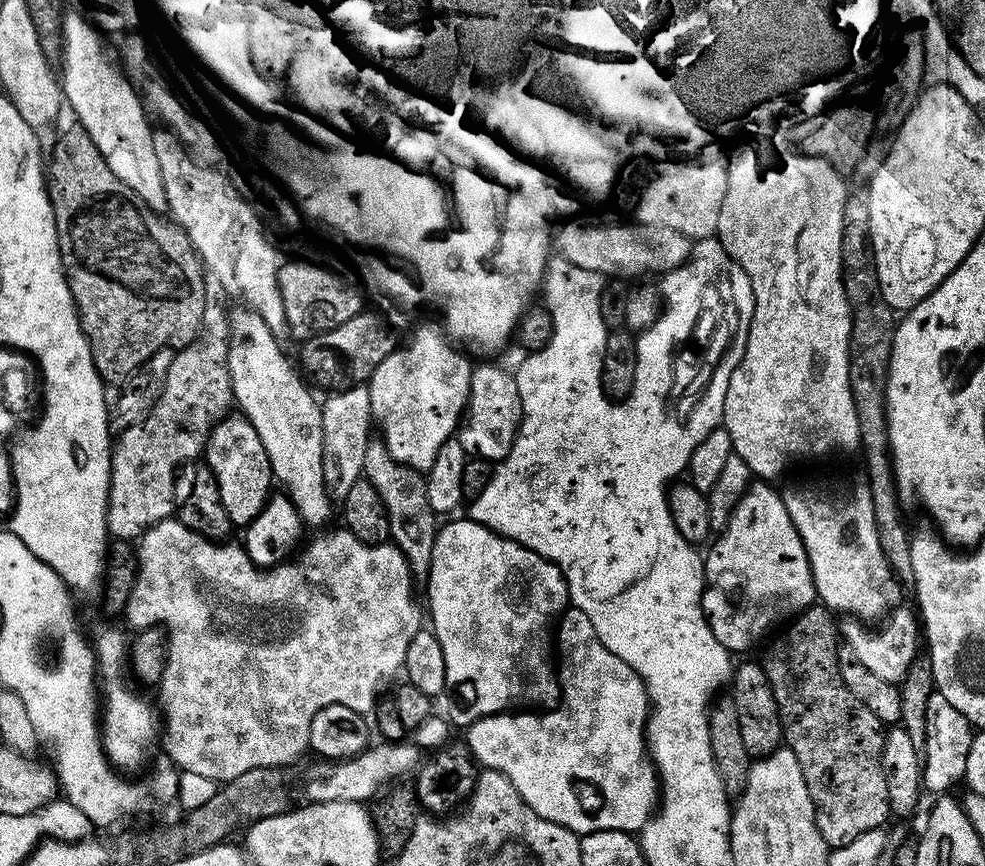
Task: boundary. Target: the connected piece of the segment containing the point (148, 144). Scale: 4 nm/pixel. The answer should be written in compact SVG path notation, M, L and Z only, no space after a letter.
M71 15L65 20L63 17L58 28L59 35L64 35L63 99L67 107L68 104L72 107L75 119L86 130L86 134L90 134L94 146L98 146L117 181L121 185L125 184L145 209L153 208L163 213L168 203L162 190L162 176L158 174L158 158L154 158L153 129L148 128L150 120L144 105L140 103L128 77L117 65L115 68L111 58L104 53L101 33L83 15Z

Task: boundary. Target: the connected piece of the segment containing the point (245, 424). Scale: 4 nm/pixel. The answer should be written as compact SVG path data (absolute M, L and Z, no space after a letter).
M229 414L219 420L208 433L208 442L204 445L202 456L203 459L208 459L205 460L206 466L218 482L222 506L226 506L226 514L233 525L251 524L267 506L274 492L270 458L266 454L266 446L262 446L262 438L258 438L258 430L254 430L252 423L242 414Z

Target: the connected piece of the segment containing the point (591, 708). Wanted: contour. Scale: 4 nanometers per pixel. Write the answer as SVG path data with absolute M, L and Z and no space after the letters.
M571 606L565 608L559 617L554 636L558 641L558 675L560 677L562 710L544 710L539 714L532 710L516 710L499 712L497 716L487 716L481 720L475 720L466 729L466 735L468 735L466 747L472 751L477 765L506 774L506 778L510 778L514 790L518 790L518 794L526 802L526 806L530 806L530 810L534 810L534 814L538 814L550 822L558 822L577 834L601 832L602 830L614 830L629 834L639 833L640 829L648 825L648 821L657 811L658 801L662 796L656 765L652 763L651 759L646 758L646 729L650 715L650 701L646 686L637 672L630 666L626 666L626 662L622 662L622 658L618 658L618 654L614 654L610 650L606 650L606 646L602 646L598 634L594 634L594 622L590 622L590 618L586 618L586 614L582 614L582 610Z

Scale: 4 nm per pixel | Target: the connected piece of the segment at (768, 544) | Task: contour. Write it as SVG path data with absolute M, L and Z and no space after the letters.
M754 482L748 493L740 500L728 523L724 525L716 545L709 550L704 560L706 587L702 606L711 633L724 649L739 654L754 645L778 622L785 623L792 617L813 607L817 603L816 583L812 577L812 567L804 549L802 538L786 510L783 495L775 492L768 482Z

